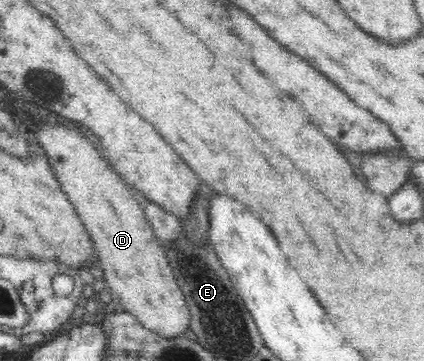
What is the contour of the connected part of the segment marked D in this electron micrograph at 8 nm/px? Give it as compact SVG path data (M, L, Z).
M36 124L29 135L39 143L41 151L46 153L63 194L67 194L67 198L75 206L77 214L81 216L81 222L85 224L87 232L91 234L91 240L97 246L101 268L105 270L105 289L110 293L113 304L133 315L145 328L163 337L175 338L182 335L190 326L190 309L186 305L183 291L177 284L165 250L155 236L143 206L135 202L131 193L132 187L115 172L105 157L104 150L99 151L77 130L59 124Z

